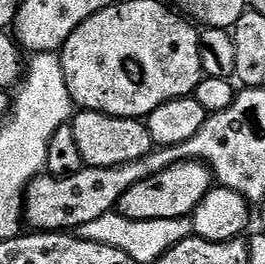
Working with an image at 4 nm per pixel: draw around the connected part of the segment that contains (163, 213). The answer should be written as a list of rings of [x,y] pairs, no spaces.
[[[197,161],[175,163],[171,167],[166,167],[160,174],[153,175],[144,182],[133,186],[120,200],[116,211],[117,214],[122,214],[124,218],[131,219],[134,223],[162,223],[158,225],[168,225],[174,219],[193,216],[195,209],[200,205],[200,201],[204,201],[204,197],[210,192],[210,188],[215,186],[215,183],[216,180],[205,163]]]

